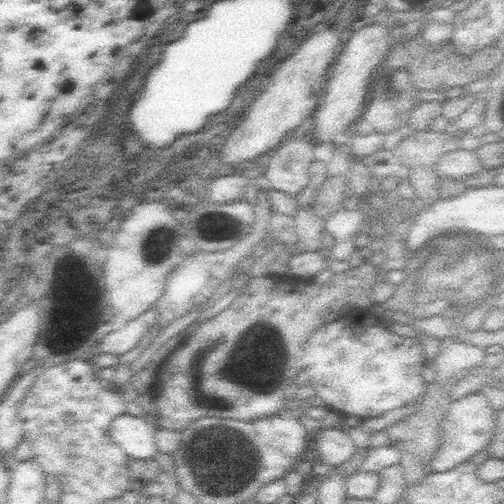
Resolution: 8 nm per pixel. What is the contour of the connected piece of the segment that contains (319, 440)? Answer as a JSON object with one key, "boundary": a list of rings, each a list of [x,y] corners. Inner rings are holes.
{"boundary":[[[339,426],[316,429],[314,439],[322,463],[330,466],[330,469],[346,464],[356,453],[352,438]]]}

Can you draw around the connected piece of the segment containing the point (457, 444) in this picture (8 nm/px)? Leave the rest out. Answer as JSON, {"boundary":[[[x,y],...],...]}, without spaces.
{"boundary":[[[476,392],[476,394],[470,394],[468,398],[462,398],[462,400],[456,400],[446,418],[444,418],[444,424],[442,424],[442,444],[440,448],[436,450],[430,466],[432,466],[432,472],[446,472],[450,468],[456,468],[458,464],[466,462],[468,458],[472,458],[474,454],[478,454],[480,450],[484,450],[492,436],[494,436],[494,424],[496,424],[496,418],[494,418],[494,412],[488,404],[488,400],[484,398],[484,394]]]}

